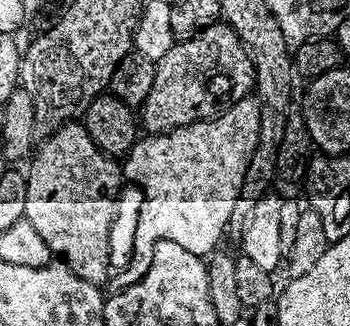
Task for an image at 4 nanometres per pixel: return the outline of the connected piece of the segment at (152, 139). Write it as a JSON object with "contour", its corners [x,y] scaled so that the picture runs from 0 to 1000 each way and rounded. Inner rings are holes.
{"contour":[[[711,294],[689,313],[663,316],[611,362],[511,387],[477,411],[411,417],[386,436],[351,488],[349,534],[363,555],[369,546],[411,580],[414,644],[389,681],[389,721],[377,730],[377,794],[366,816],[311,850],[303,868],[311,893],[357,890],[371,871],[406,859],[411,837],[434,819],[434,764],[463,736],[497,736],[497,748],[520,748],[520,761],[574,785],[591,785],[626,758],[617,752],[674,644],[674,617],[691,607],[703,503],[714,503],[714,479],[737,442],[740,390],[743,331],[729,298]]]}

